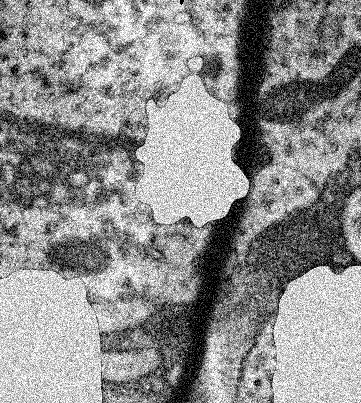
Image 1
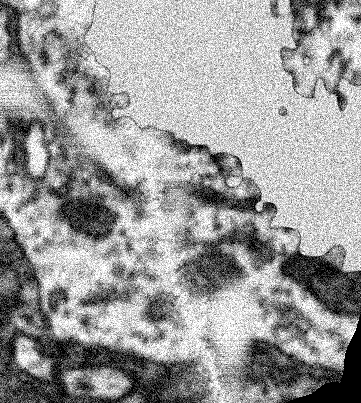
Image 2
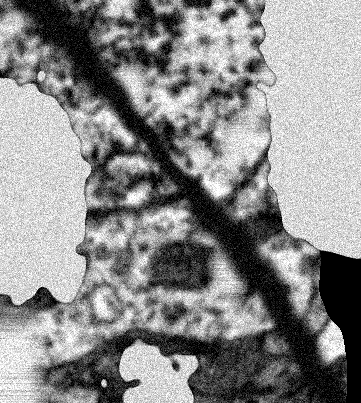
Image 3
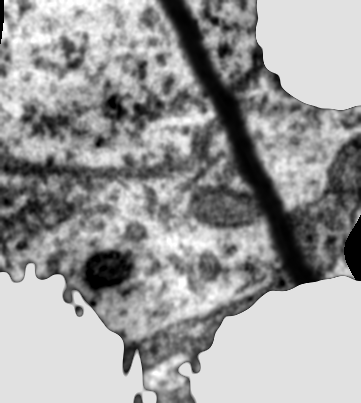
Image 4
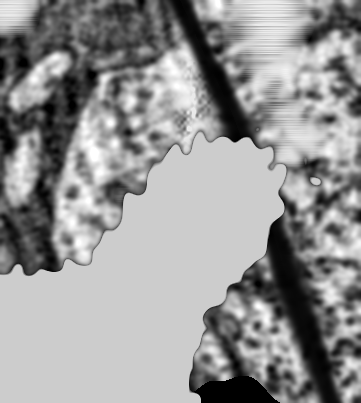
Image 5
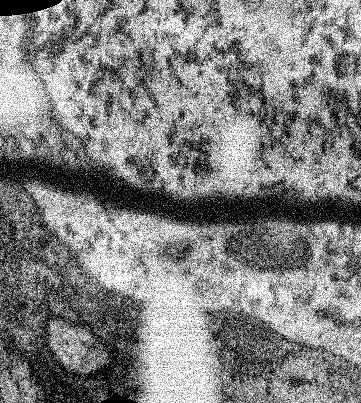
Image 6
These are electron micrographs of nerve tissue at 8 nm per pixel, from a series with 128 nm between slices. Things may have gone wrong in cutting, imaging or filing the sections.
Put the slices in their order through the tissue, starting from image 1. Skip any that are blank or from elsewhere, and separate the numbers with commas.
1, 4, 6, 5, 2, 3

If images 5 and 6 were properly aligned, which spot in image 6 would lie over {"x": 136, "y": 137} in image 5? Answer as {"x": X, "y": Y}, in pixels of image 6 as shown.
{"x": 112, "y": 238}

